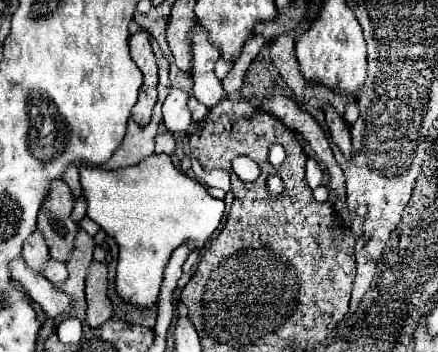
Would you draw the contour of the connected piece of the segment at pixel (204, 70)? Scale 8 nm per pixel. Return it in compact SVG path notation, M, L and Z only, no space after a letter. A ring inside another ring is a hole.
M196 22L192 38L190 38L190 48L192 48L192 96L206 104L206 108L216 106L224 98L222 90L222 80L216 78L214 74L214 62L220 58L218 46L212 44L208 30Z

